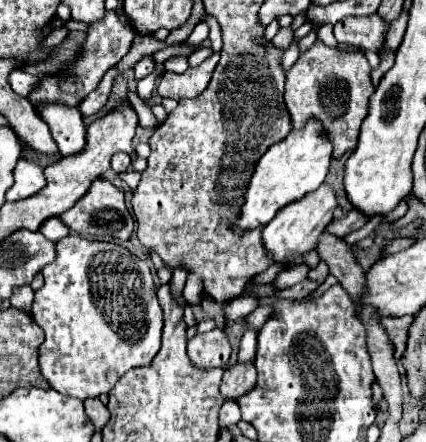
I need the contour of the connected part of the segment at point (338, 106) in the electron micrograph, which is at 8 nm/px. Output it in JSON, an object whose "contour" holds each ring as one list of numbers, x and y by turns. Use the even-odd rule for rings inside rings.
{"contour":[[315,41,287,71,285,105,295,129,305,125,309,117,317,117,333,141,335,157,339,157,355,149,359,127,367,117,369,97,373,93,375,85,371,81,371,67,363,51,341,51,337,47,327,47,323,41]]}

